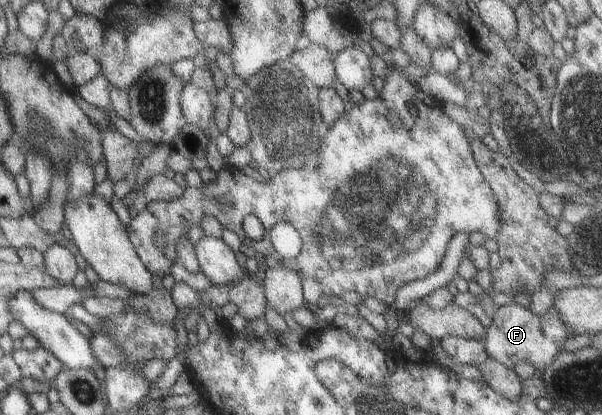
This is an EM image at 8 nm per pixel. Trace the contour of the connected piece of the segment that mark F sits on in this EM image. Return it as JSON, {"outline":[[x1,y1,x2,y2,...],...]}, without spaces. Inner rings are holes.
{"outline":[[504,304,496,308,490,325,485,328,484,351,490,359,506,369,513,369,514,365,524,362,534,367,539,374,554,364,562,343,572,336,558,319,554,306,550,306,544,315,536,315,533,311,528,311,528,307]]}

